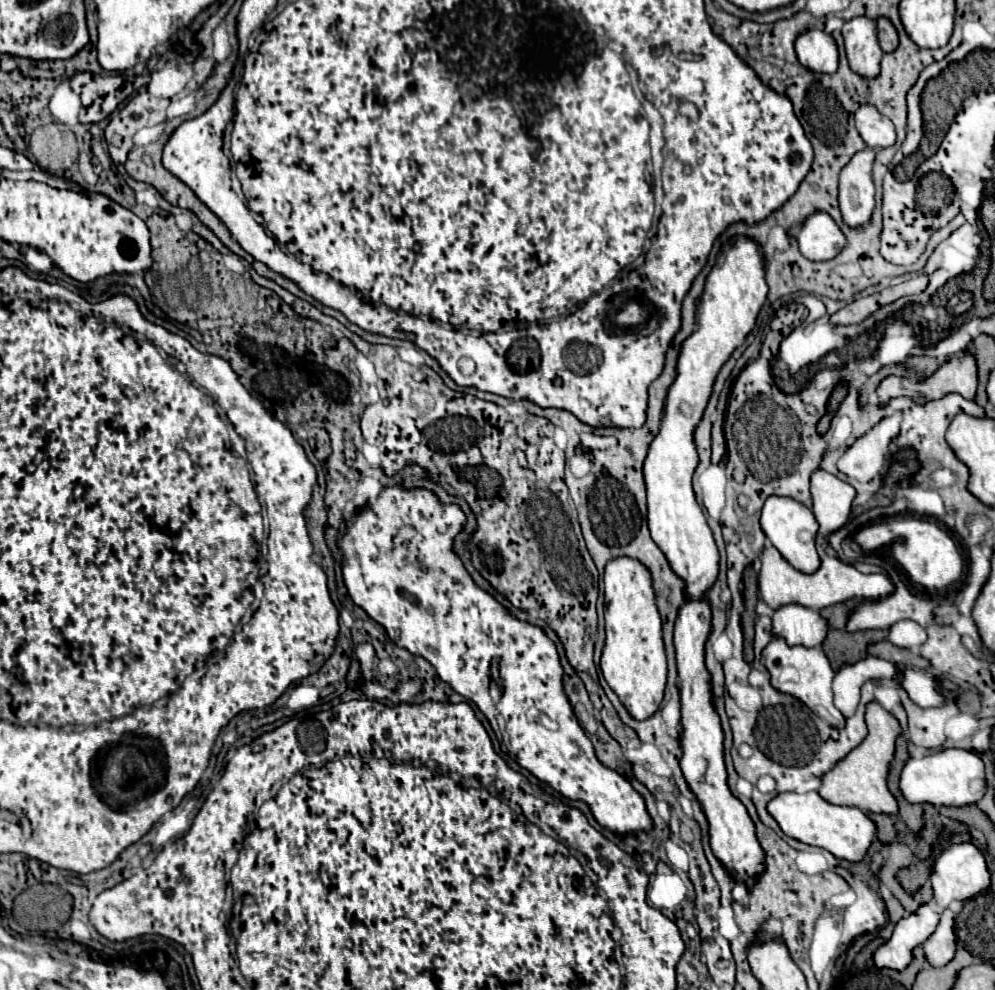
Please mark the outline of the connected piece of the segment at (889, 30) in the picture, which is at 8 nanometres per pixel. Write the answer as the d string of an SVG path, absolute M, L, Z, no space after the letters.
M878 18L876 30L878 30L880 48L884 52L894 52L898 48L898 34L896 34L896 28L892 26L892 22L888 18Z

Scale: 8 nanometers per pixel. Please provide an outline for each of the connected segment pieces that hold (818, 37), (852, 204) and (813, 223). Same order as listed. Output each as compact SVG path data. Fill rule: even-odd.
M808 30L796 40L796 56L804 68L818 74L834 74L838 70L838 50L834 38L822 30Z
M870 148L852 156L840 172L840 210L850 228L864 228L874 212L872 184L874 152Z
M816 212L800 228L798 244L800 252L808 260L824 262L838 256L838 252L846 246L846 236L828 214Z

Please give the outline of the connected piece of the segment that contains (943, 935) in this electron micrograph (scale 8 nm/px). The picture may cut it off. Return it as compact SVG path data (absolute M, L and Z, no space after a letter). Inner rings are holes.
M944 910L936 932L924 942L924 954L926 960L936 968L946 966L954 958L956 934L954 934L954 914L950 910Z

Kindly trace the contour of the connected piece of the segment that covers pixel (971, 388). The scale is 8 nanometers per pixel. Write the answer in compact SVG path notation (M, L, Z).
M964 354L962 358L950 358L940 366L940 370L930 376L928 384L934 388L934 396L930 400L940 400L942 396L956 392L964 396L966 400L974 400L976 386L978 386L978 374L976 374L976 362L972 354Z

